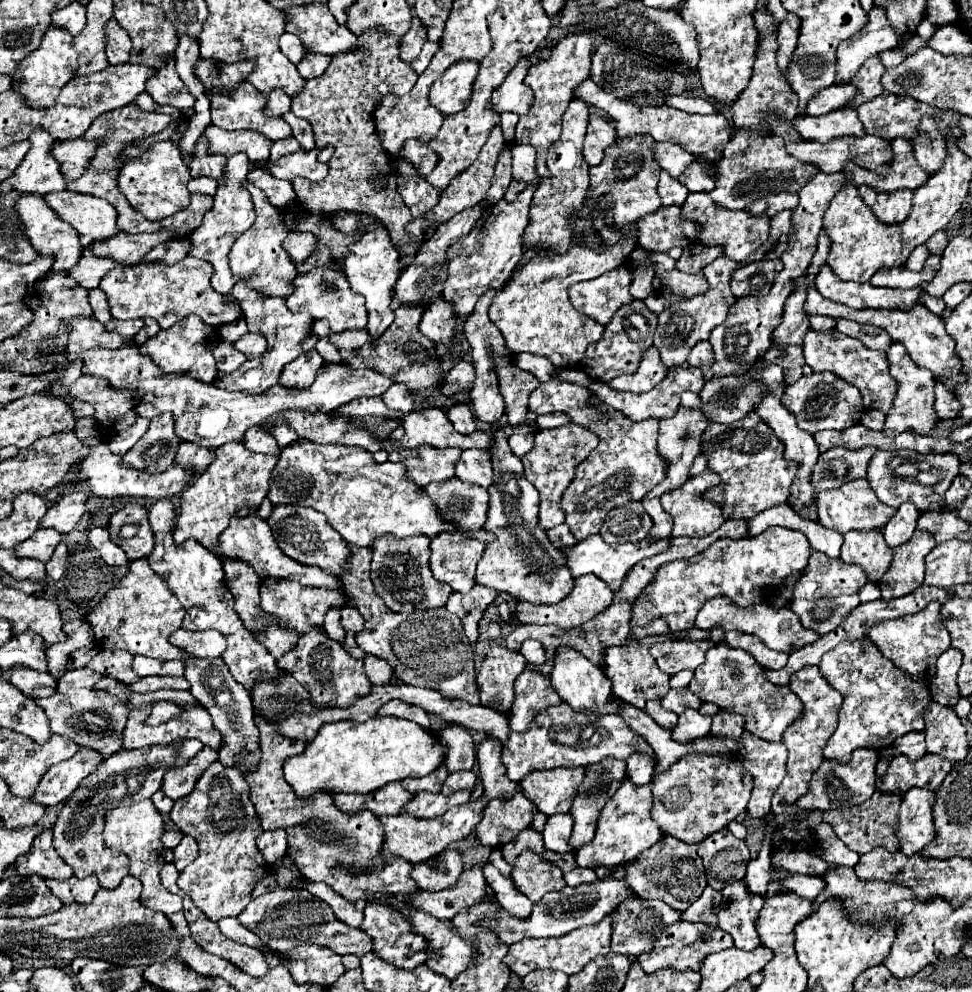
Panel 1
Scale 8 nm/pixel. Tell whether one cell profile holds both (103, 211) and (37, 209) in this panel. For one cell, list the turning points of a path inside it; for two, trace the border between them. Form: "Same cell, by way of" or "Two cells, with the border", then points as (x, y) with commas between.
Two cells, with the border (45, 198), (46, 203), (55, 211), (55, 214), (58, 214), (58, 217), (60, 217), (62, 221), (66, 221), (66, 223), (69, 223), (83, 238)

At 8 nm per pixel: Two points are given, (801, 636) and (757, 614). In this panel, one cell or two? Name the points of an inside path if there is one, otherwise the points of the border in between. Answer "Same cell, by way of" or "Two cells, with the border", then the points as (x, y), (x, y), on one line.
Same cell, by way of (782, 638)

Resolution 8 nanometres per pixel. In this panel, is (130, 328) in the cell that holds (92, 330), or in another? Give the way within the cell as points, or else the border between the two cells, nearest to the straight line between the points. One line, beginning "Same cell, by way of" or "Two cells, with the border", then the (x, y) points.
Two cells, with the border (105, 326), (105, 328), (108, 331), (118, 333), (118, 335), (123, 335), (125, 338), (129, 337), (132, 339)

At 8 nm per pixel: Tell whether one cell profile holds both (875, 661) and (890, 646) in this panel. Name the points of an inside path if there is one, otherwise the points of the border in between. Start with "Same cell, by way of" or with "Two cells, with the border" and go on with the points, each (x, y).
Two cells, with the border (868, 634), (874, 645), (877, 645), (878, 649), (882, 652), (882, 655), (885, 655), (898, 669), (903, 669), (914, 679)

